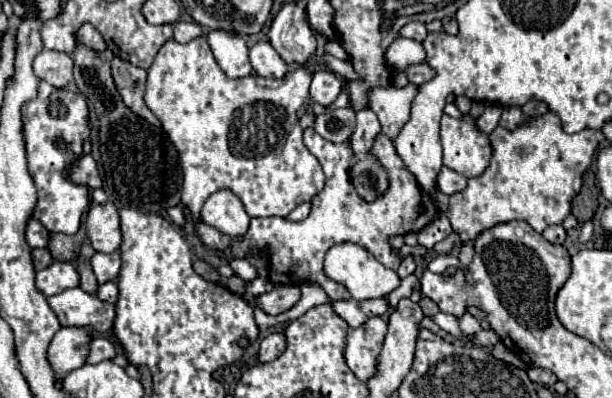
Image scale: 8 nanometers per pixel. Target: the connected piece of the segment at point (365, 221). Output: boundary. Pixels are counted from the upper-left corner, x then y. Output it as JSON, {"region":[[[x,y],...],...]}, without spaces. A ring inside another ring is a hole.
{"region":[[[312,127],[304,129],[304,145],[308,151],[320,161],[322,171],[326,175],[324,189],[312,197],[312,211],[304,221],[286,221],[280,217],[268,217],[268,219],[252,219],[250,229],[246,237],[240,241],[234,241],[234,245],[224,253],[228,259],[244,257],[252,247],[268,253],[268,265],[270,265],[270,281],[282,283],[282,285],[296,285],[300,281],[314,281],[318,283],[332,299],[342,301],[350,299],[350,293],[346,293],[344,285],[338,285],[330,281],[322,273],[322,261],[330,247],[340,243],[356,243],[366,247],[384,267],[398,269],[400,257],[394,255],[394,249],[388,245],[390,235],[406,235],[410,231],[420,231],[426,227],[434,217],[438,215],[438,209],[430,195],[422,193],[418,187],[414,175],[408,171],[404,161],[398,157],[394,143],[378,135],[374,141],[372,153],[378,157],[382,167],[386,169],[390,177],[390,189],[384,197],[380,197],[374,203],[364,203],[354,193],[354,185],[348,177],[350,165],[354,165],[354,153],[350,149],[350,141],[346,143],[330,143],[322,139]]]}

